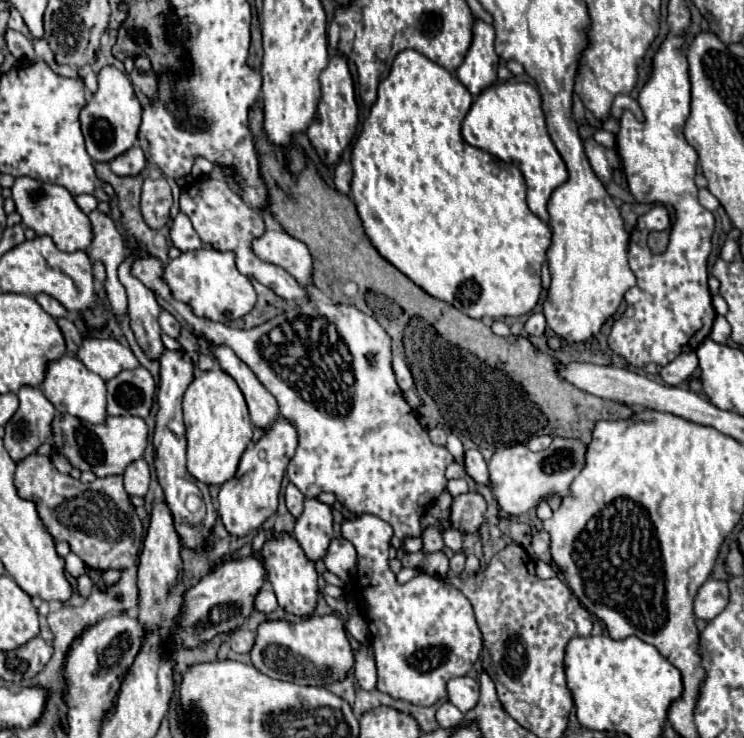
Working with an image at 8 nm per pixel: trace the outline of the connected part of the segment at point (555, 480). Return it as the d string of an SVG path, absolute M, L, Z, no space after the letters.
M555 438L547 450L531 452L527 446L517 444L503 448L493 454L489 462L489 474L491 474L491 492L497 498L499 506L515 516L523 514L531 508L535 508L545 498L555 496L569 496L571 494L571 482L585 466L585 454L587 446L581 440L575 438Z

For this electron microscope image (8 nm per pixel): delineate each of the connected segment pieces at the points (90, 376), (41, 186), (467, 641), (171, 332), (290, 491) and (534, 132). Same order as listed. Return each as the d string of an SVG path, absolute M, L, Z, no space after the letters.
M63 356L61 360L51 362L49 370L47 370L47 378L43 382L43 392L45 392L47 400L61 414L71 414L71 416L77 416L79 420L85 420L91 424L101 424L107 418L105 380L101 376L93 374L91 370L87 370L81 360L75 360L71 356Z
M23 176L15 180L11 190L13 190L17 212L21 214L21 222L27 228L31 228L37 236L51 236L57 248L63 252L89 248L93 240L93 228L91 228L89 216L81 212L75 198L63 186L55 186L55 184L47 184L47 182L39 182Z
M363 514L345 520L341 532L355 546L357 572L367 580L367 584L361 584L361 602L377 662L377 690L419 706L445 702L447 680L465 676L483 648L471 602L441 578L423 572L405 584L397 584L387 556L393 528L377 516Z
M167 310L161 312L161 316L159 316L159 324L161 324L161 330L163 330L167 336L171 336L171 338L179 338L181 326L179 326L179 322L175 320L175 316L171 316Z
M289 484L289 486L287 486L287 490L285 490L285 500L287 500L289 512L297 518L297 516L303 512L303 502L305 502L305 498L303 498L303 494L299 492L299 488L297 488L295 484Z
M497 82L485 88L471 104L471 110L463 120L461 134L471 146L493 154L503 162L513 162L525 176L527 204L531 212L535 212L543 222L549 222L547 200L555 186L567 180L567 169L549 138L537 88L527 82Z

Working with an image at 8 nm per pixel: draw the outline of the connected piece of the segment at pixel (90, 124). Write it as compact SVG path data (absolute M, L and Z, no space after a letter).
M103 68L97 78L99 78L99 90L83 106L79 120L85 136L85 146L93 162L111 162L113 158L133 148L141 124L141 104L125 72L117 68Z

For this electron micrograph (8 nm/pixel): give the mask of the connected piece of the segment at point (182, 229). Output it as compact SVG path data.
M179 212L177 218L173 220L171 224L171 240L173 240L173 246L179 248L181 252L189 252L189 250L197 250L203 246L201 238L197 236L191 220Z

